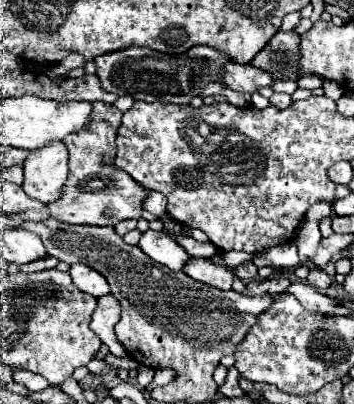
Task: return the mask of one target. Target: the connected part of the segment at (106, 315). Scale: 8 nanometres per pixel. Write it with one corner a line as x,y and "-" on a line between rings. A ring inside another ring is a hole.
111,293
99,297
97,307
91,315
91,329
99,335
99,339
109,347
115,357
125,357
127,351
123,349
123,345
119,345
113,331
115,321
119,321
119,303
111,297

